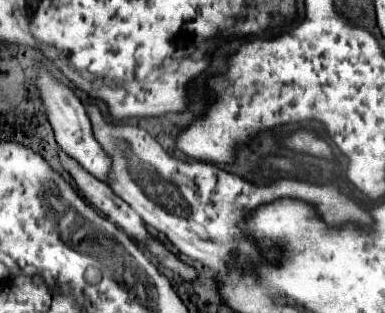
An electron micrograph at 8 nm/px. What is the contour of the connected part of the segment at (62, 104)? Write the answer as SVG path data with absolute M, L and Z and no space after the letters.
M37 68L39 74L39 90L41 90L41 98L49 116L49 122L55 130L55 138L57 144L61 146L61 150L71 156L73 160L77 160L77 164L81 164L81 168L85 168L91 176L99 178L101 182L109 182L109 172L111 172L111 158L105 154L105 150L101 148L101 144L95 140L93 136L93 126L91 120L85 112L85 106L81 104L81 100L61 82L57 82L55 78L51 78L43 68Z

